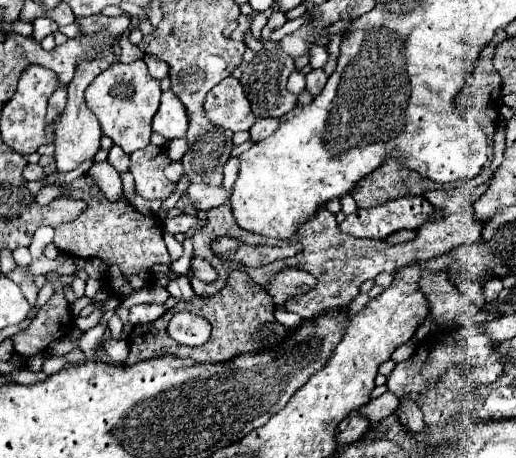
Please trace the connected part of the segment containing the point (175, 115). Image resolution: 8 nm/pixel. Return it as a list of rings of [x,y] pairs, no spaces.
[[[167,91],[161,95],[161,107],[157,111],[157,115],[153,117],[153,131],[171,139],[177,137],[185,137],[189,119],[185,113],[185,107],[181,105],[181,101],[175,97],[173,91]]]

